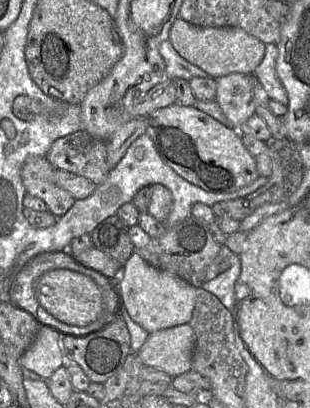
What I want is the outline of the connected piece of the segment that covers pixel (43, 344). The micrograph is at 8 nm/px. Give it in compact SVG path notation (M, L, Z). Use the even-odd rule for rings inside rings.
M41 327L31 346L19 358L19 364L44 379L50 378L60 367L65 366L61 338L49 327Z

